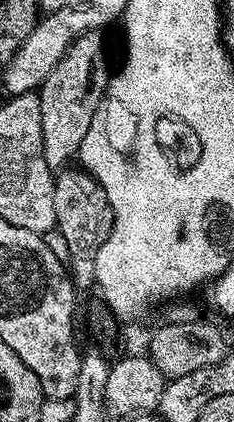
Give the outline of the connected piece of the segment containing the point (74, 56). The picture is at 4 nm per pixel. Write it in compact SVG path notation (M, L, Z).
M95 32L77 38L60 64L56 64L52 76L48 76L37 91L42 117L42 155L48 168L55 172L61 171L69 163L66 162L69 158L78 158L78 149L84 136L88 136L92 116L96 116L96 108L110 86L112 66L110 70L102 37L101 33Z

